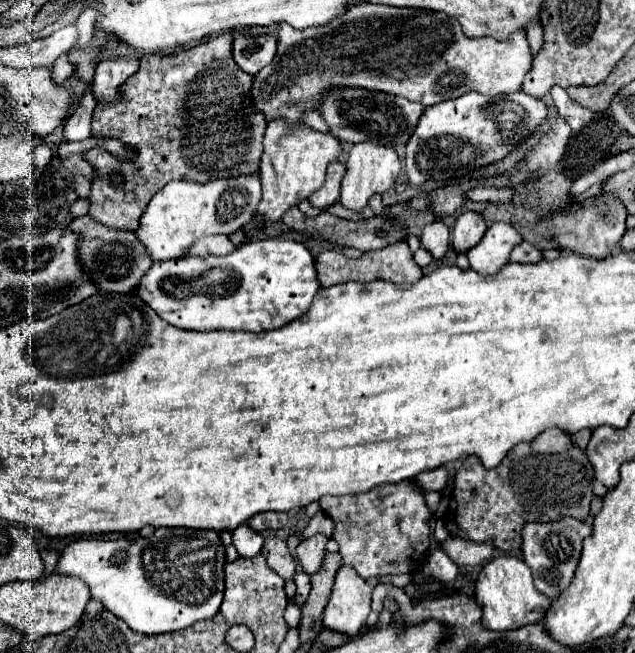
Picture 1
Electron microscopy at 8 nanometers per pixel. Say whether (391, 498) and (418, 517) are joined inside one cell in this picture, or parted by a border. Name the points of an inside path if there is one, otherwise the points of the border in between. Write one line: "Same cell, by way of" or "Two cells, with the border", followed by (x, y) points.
Same cell, by way of (407, 494), (421, 513)

